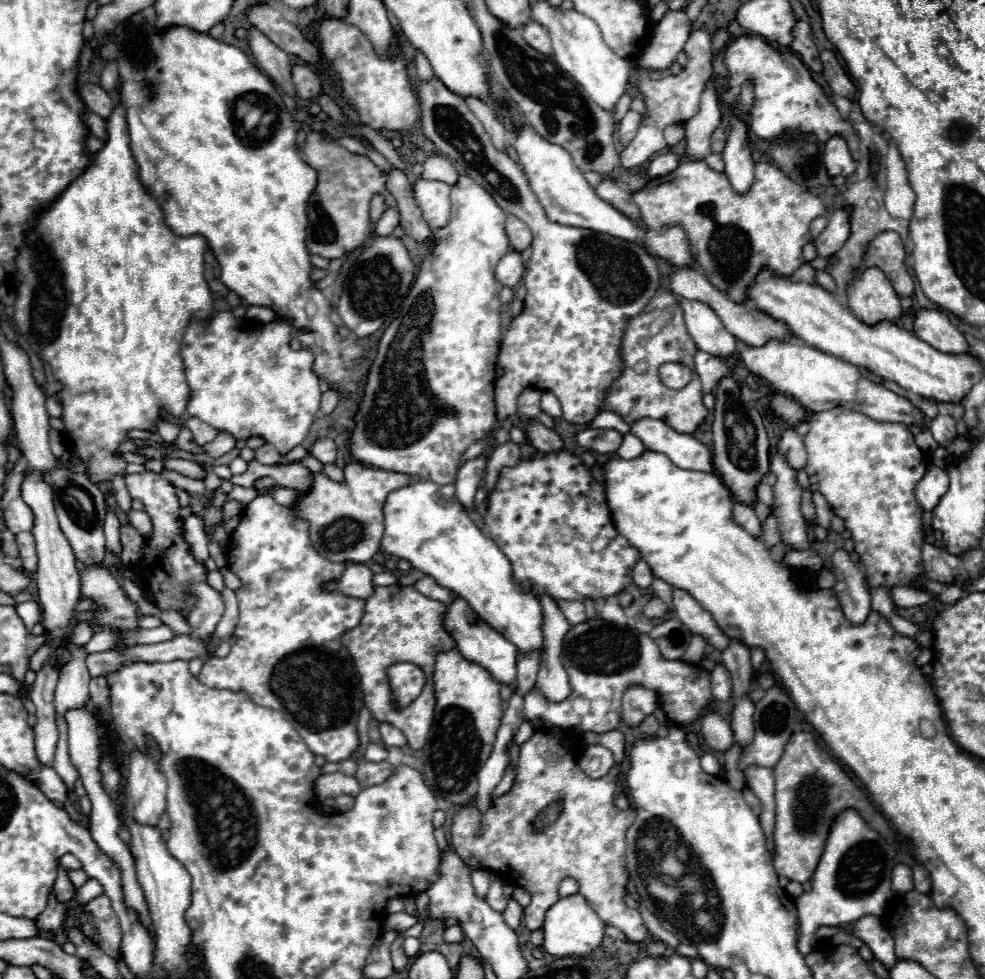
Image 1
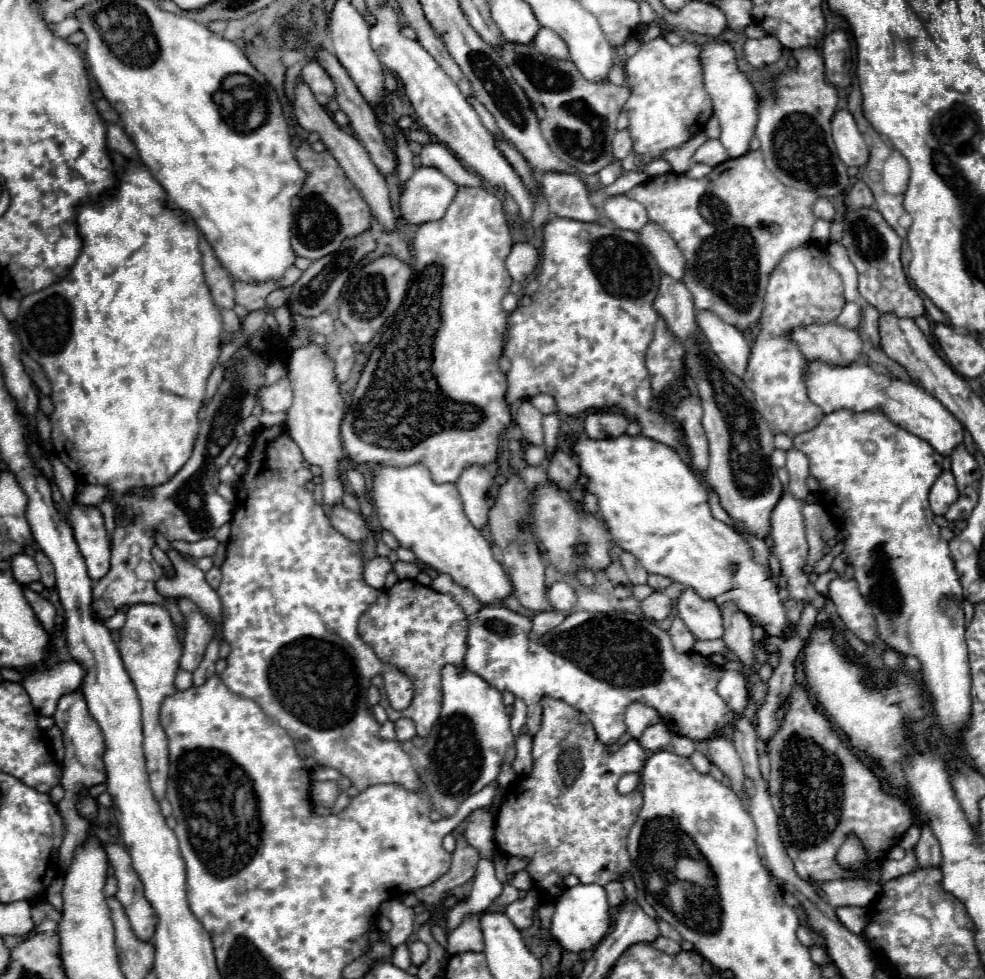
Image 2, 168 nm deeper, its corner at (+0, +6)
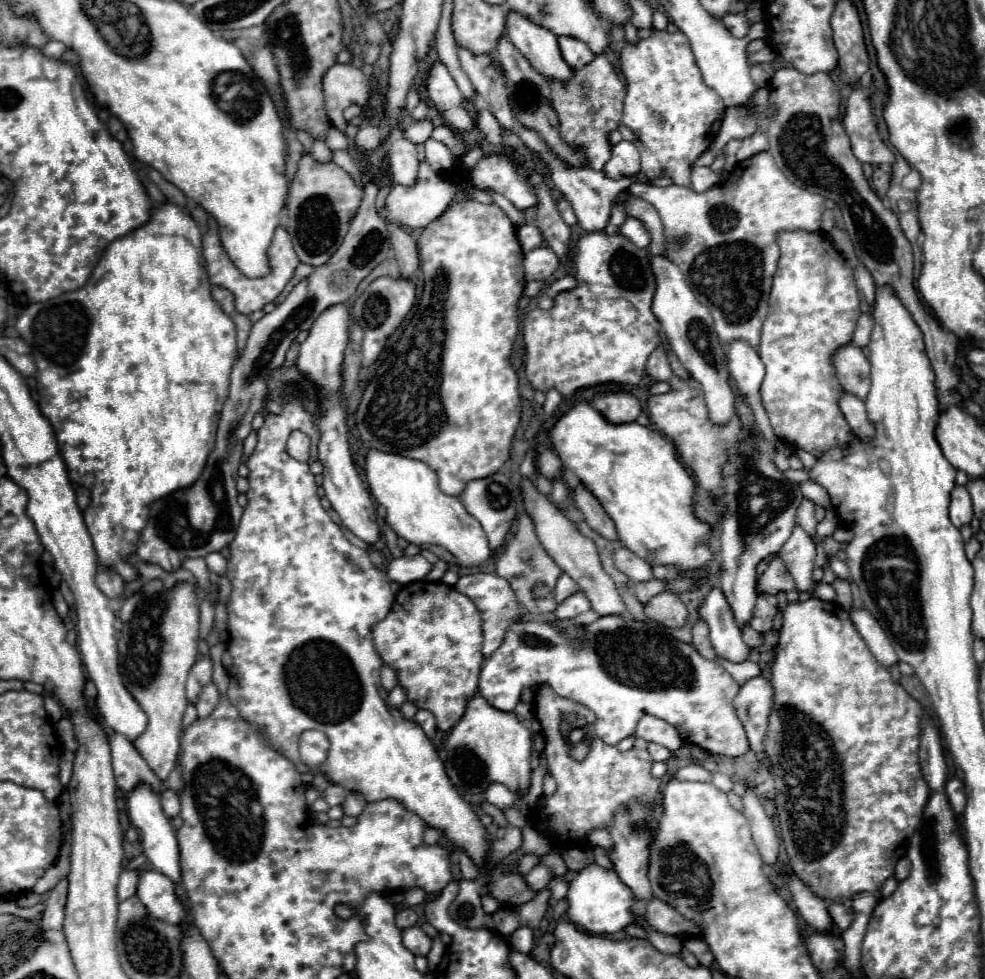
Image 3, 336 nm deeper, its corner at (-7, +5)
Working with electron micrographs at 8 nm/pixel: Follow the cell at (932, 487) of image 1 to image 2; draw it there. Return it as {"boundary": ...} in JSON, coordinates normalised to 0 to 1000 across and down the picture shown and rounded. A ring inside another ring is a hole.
{"boundary":[[[956,482],[944,501],[946,523],[950,527],[958,527],[971,509],[973,509],[973,498],[966,482]]]}

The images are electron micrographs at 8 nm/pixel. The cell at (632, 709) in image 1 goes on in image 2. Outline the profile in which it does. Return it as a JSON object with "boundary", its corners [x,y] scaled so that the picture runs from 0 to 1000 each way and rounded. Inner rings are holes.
{"boundary":[[[642,719],[638,721],[636,725],[636,742],[638,742],[638,748],[642,750],[642,754],[650,754],[652,748],[662,742],[662,740],[668,740],[670,737],[670,731],[664,723],[658,723],[656,719]]]}

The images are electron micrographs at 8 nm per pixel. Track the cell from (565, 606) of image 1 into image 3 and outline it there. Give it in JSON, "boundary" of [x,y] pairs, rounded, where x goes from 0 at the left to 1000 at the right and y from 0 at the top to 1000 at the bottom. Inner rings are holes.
{"boundary":[[[572,585],[570,589],[568,589],[568,593],[565,593],[565,602],[563,602],[563,614],[565,616],[570,616],[570,614],[574,614],[576,610],[580,610],[580,608],[584,608],[588,604],[588,600],[584,598],[584,593],[576,587],[576,585]]]}

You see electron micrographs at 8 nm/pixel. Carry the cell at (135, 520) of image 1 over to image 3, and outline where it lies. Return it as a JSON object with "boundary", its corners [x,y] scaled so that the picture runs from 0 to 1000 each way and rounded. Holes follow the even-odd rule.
{"boundary":[[[212,565],[208,569],[210,577],[212,577],[212,583],[218,583],[220,587],[228,587],[228,581],[230,581],[230,571],[224,567],[224,565]]]}

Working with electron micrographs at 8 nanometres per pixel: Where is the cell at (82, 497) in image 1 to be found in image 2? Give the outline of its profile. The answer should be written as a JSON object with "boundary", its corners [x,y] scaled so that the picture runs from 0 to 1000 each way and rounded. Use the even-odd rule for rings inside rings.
{"boundary":[[[73,515],[69,521],[69,533],[75,539],[75,550],[87,572],[89,588],[95,594],[106,590],[112,582],[112,558],[102,521],[95,517]]]}

